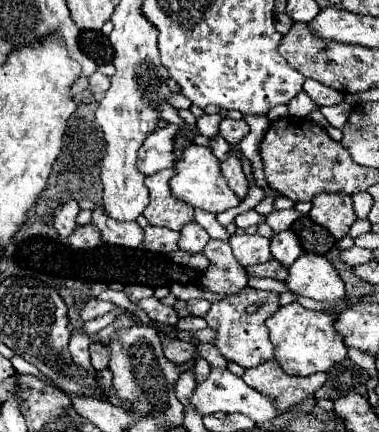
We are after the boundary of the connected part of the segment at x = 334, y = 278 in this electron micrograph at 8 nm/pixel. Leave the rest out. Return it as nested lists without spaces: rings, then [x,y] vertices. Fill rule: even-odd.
[[[304,253],[292,263],[286,285],[290,291],[316,301],[338,301],[346,295],[334,265],[316,253]]]

